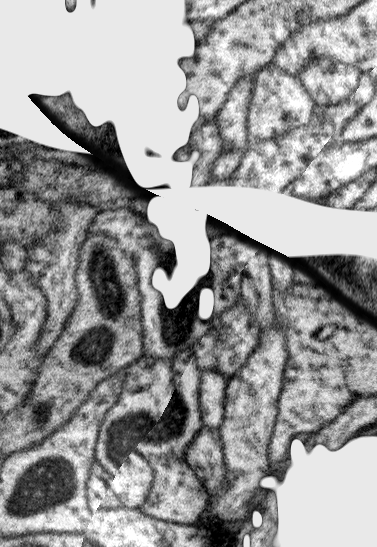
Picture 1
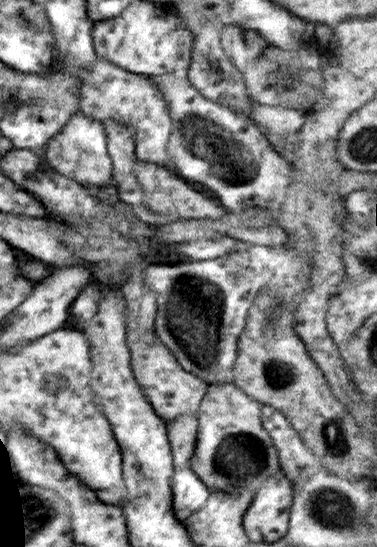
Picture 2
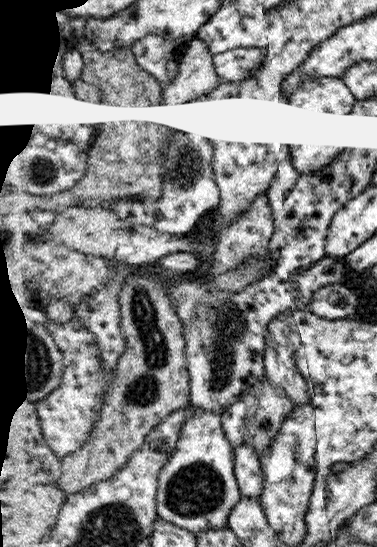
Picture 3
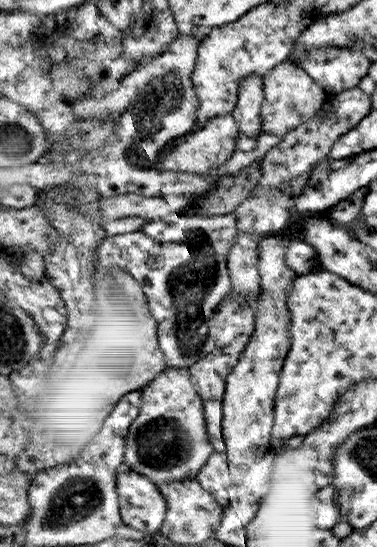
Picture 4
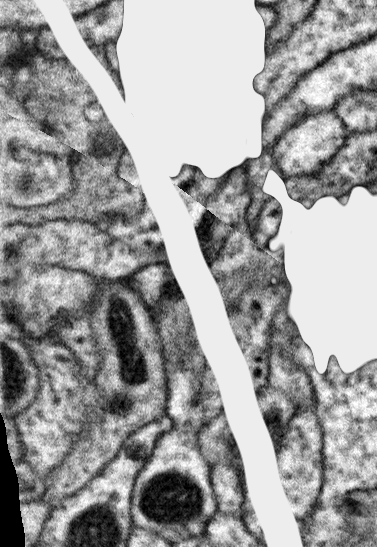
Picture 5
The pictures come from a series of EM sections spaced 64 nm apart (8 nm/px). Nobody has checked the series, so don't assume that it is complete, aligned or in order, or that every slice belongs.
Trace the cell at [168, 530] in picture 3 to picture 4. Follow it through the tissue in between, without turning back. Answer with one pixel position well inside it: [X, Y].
[144, 506]

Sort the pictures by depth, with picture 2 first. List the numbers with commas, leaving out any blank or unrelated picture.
2, 4, 1, 3, 5

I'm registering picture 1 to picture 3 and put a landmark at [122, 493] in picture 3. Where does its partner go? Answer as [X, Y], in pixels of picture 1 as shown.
[62, 443]

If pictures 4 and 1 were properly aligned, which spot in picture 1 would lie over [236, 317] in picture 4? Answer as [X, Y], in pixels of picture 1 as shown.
[246, 315]

